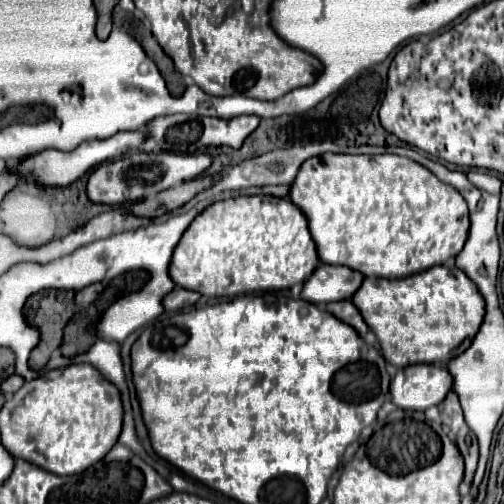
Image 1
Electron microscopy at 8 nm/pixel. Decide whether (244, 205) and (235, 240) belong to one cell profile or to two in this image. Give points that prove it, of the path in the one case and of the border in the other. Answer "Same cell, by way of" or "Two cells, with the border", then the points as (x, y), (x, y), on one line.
Same cell, by way of (240, 243)

